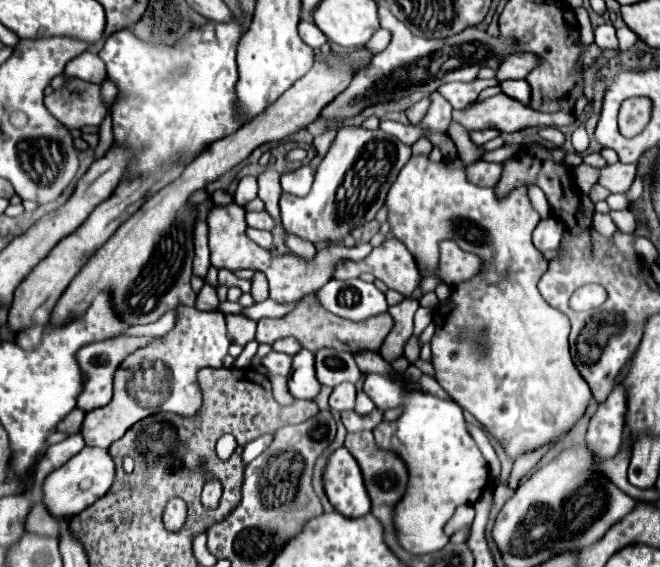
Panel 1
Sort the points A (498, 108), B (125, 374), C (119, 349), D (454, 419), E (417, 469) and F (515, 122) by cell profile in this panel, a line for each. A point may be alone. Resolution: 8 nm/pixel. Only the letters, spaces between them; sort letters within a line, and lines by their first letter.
A F
B
C
D E

